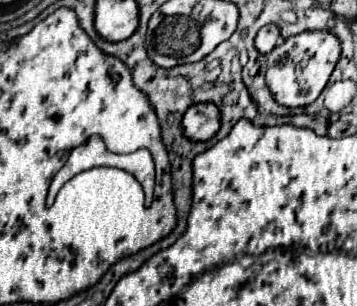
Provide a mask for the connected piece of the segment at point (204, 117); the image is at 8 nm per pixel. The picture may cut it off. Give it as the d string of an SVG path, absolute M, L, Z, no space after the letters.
M195 103L183 117L183 133L191 141L207 141L221 127L219 107L213 103Z

